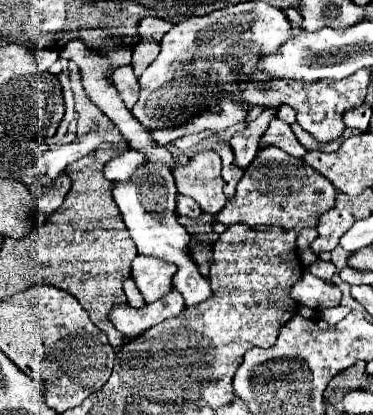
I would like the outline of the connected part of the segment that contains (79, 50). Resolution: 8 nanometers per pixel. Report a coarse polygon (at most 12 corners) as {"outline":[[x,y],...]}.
{"outline":[[74,39],[60,51],[80,65],[88,97],[150,163],[176,165],[150,143],[108,79],[108,57]]}

